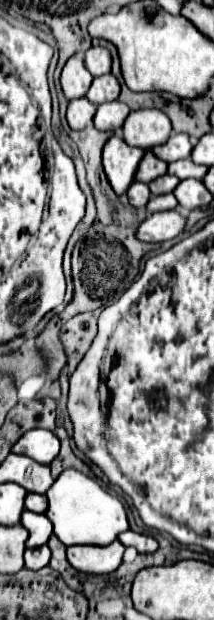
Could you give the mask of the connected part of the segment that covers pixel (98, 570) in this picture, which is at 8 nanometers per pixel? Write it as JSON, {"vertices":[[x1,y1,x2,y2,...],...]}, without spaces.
{"vertices":[[114,541,106,547,92,547,92,545,74,545,66,549,68,561,76,571,92,573,92,575,108,575,118,569,122,563,124,545]]}

